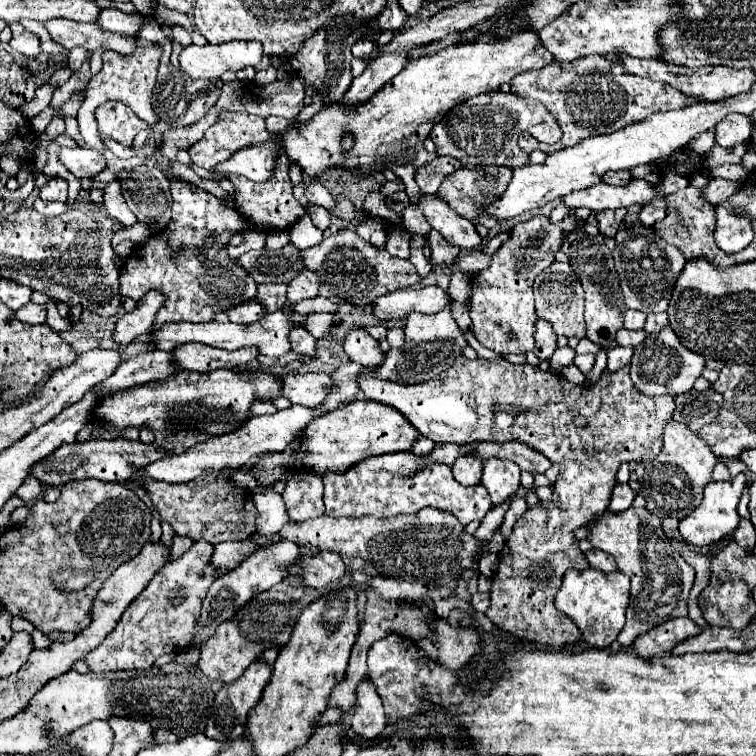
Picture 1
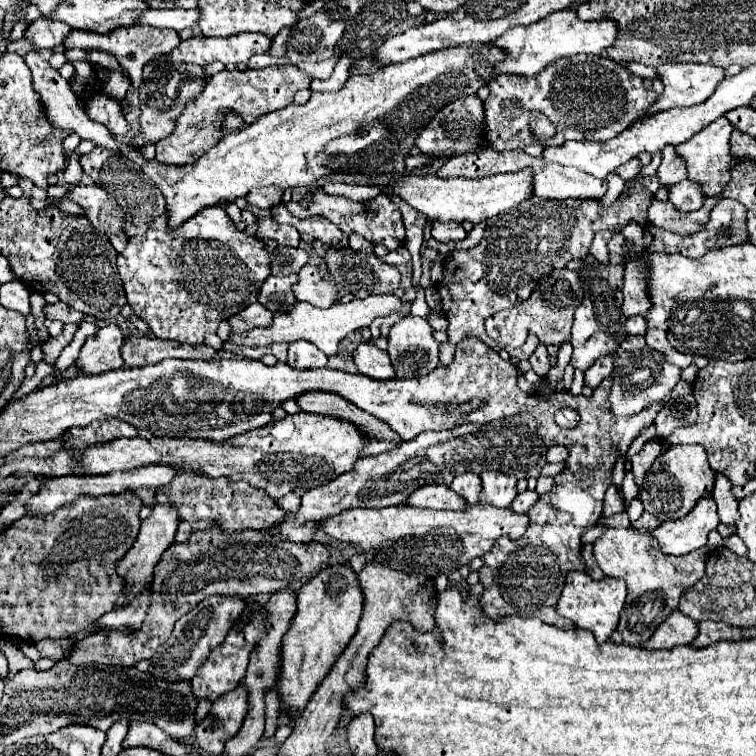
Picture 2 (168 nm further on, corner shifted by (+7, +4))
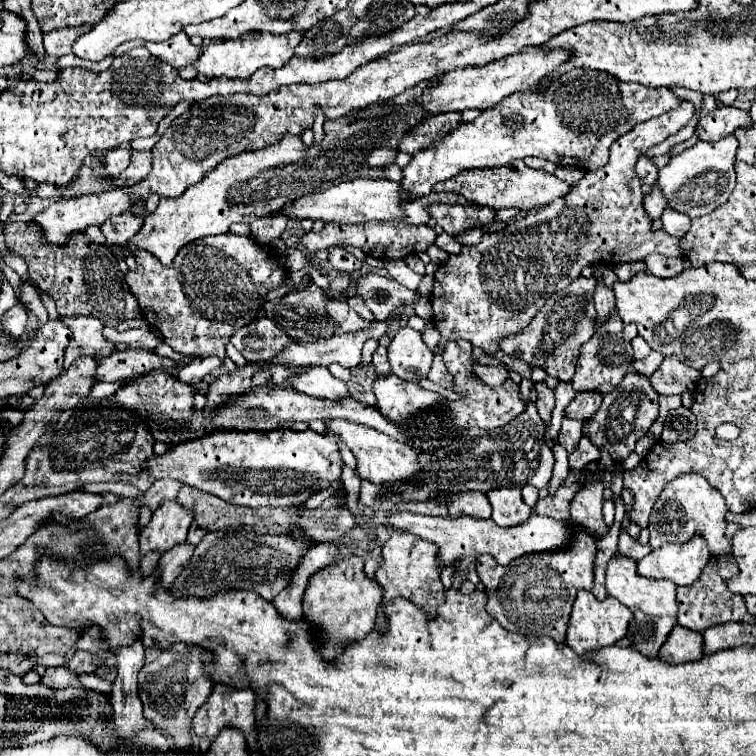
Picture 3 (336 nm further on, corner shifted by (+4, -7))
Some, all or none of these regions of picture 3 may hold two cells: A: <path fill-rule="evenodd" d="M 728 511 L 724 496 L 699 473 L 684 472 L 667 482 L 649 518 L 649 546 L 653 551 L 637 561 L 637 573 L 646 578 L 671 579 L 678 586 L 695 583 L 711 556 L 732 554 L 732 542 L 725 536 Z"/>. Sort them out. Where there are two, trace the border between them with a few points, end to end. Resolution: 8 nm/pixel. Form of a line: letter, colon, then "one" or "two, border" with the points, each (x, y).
A: two, border (653, 550), (665, 542), (683, 542), (695, 533), (699, 533), (706, 541), (711, 555)

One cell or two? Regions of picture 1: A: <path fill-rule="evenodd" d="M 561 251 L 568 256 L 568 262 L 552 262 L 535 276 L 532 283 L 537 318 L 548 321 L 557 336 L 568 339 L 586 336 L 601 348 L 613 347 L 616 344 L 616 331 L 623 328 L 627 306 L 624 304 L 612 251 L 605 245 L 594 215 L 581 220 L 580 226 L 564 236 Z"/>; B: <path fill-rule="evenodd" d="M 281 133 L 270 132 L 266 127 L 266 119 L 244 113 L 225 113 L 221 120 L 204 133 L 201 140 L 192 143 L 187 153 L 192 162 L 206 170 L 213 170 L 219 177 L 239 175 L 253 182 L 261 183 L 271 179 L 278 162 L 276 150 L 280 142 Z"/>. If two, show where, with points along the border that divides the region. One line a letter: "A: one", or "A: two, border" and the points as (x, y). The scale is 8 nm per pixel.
A: two, border (568, 261), (571, 270), (579, 279), (584, 293), (583, 317), (586, 335)
B: two, border (277, 142), (267, 140), (262, 143), (246, 144), (220, 163), (214, 170)

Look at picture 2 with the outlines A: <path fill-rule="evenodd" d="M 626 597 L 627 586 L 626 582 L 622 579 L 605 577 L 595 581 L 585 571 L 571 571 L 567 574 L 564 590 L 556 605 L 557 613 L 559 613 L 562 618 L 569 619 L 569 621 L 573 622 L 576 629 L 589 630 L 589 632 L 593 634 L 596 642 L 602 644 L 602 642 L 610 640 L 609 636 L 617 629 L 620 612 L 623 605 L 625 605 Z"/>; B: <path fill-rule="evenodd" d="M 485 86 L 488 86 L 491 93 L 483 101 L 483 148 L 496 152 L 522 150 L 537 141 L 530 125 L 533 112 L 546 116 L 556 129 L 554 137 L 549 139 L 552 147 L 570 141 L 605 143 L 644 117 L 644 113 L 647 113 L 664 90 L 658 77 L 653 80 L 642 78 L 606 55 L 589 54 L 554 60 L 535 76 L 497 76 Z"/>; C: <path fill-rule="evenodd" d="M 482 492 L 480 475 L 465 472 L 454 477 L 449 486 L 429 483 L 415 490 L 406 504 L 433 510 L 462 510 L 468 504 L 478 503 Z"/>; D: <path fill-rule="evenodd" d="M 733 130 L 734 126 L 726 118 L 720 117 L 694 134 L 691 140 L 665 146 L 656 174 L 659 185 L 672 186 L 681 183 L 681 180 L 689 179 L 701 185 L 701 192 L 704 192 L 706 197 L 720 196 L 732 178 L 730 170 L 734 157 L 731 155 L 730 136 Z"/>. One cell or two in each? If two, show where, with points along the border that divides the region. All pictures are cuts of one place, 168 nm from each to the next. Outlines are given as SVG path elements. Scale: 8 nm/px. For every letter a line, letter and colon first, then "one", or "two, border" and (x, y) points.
A: one
B: one
C: two, border (448, 486), (458, 494), (467, 505)
D: two, border (675, 145), (674, 151), (684, 161), (687, 178)

